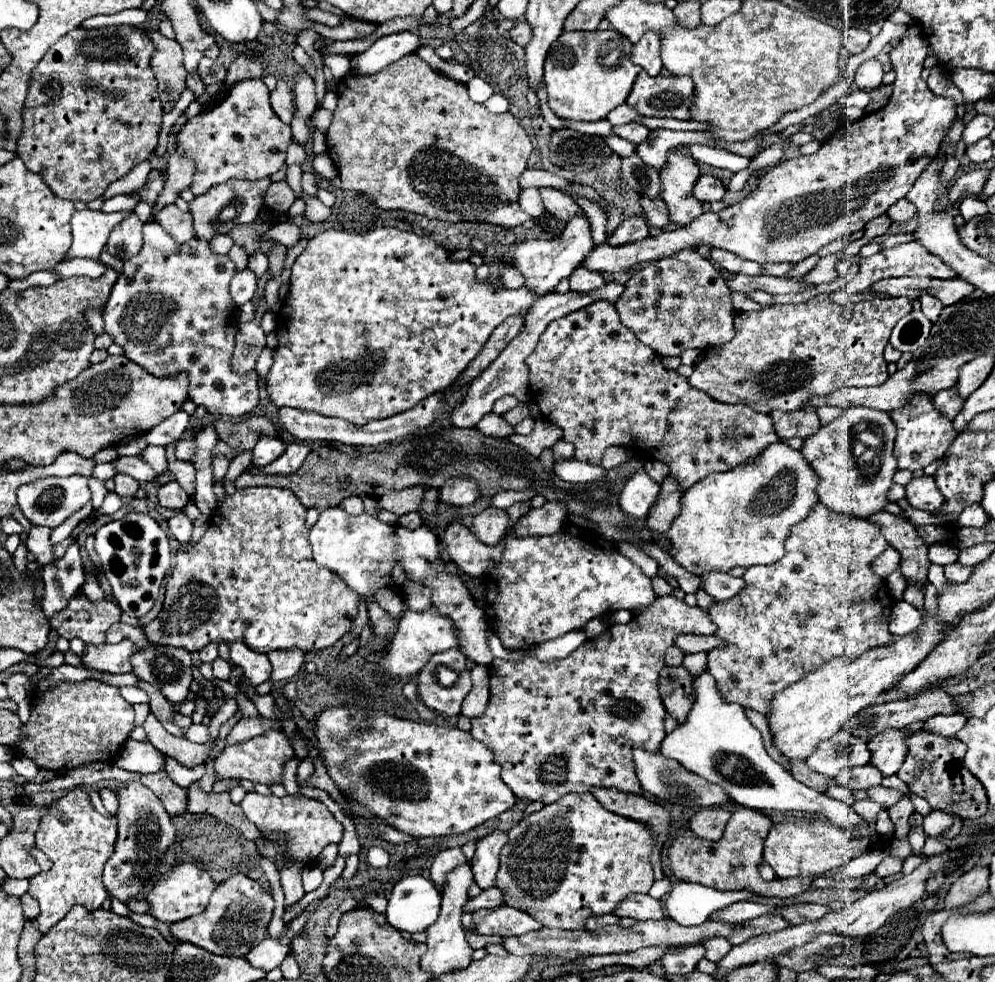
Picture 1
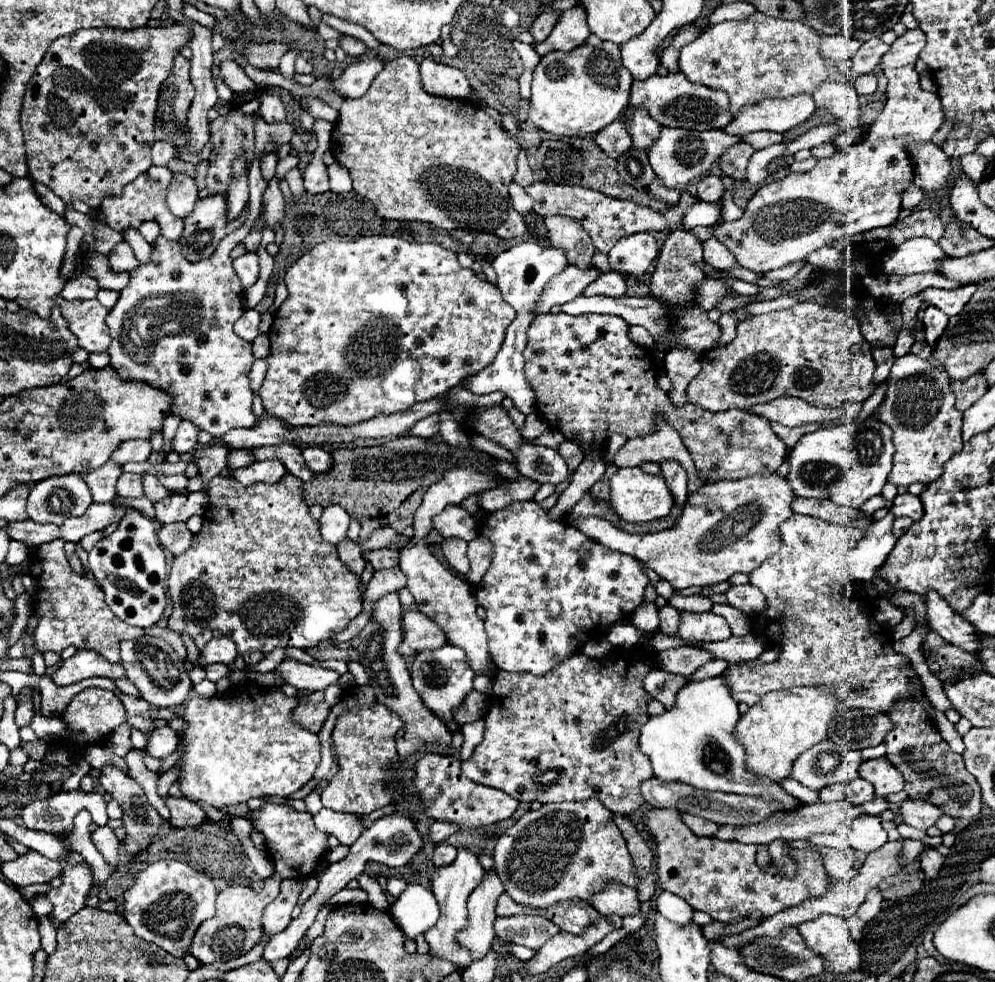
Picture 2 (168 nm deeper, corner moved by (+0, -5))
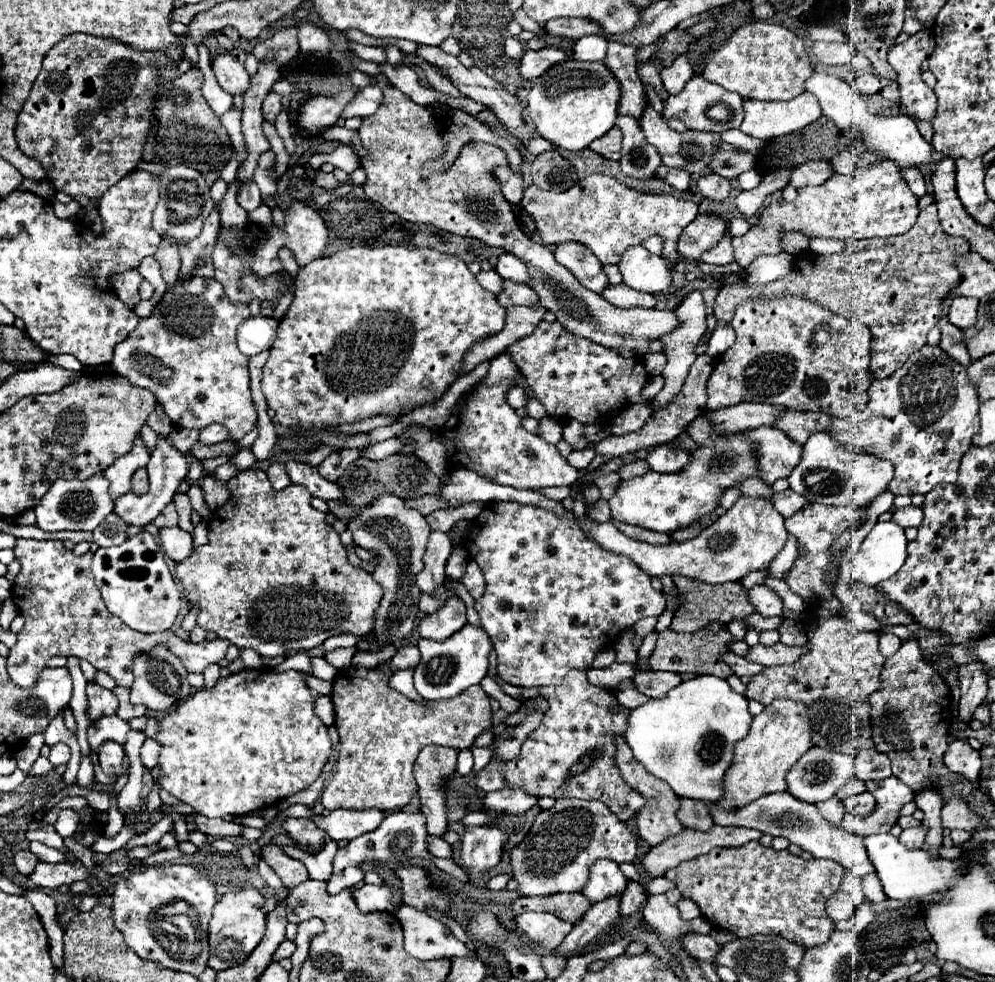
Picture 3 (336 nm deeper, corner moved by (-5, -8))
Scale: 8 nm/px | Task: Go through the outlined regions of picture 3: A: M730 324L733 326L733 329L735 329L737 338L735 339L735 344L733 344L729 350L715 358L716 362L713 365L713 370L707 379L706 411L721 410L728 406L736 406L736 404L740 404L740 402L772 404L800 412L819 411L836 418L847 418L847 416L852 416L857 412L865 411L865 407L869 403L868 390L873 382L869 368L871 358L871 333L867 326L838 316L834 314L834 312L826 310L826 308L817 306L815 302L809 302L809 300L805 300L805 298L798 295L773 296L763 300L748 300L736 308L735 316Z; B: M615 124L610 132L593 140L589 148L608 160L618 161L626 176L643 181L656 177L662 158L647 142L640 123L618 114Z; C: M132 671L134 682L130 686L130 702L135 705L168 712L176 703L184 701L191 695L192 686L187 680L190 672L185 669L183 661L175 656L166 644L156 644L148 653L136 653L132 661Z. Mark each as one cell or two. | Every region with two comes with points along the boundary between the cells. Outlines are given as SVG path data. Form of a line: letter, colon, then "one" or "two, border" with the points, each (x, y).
A: one
B: two, border (616, 124), (622, 131), (618, 161)
C: one

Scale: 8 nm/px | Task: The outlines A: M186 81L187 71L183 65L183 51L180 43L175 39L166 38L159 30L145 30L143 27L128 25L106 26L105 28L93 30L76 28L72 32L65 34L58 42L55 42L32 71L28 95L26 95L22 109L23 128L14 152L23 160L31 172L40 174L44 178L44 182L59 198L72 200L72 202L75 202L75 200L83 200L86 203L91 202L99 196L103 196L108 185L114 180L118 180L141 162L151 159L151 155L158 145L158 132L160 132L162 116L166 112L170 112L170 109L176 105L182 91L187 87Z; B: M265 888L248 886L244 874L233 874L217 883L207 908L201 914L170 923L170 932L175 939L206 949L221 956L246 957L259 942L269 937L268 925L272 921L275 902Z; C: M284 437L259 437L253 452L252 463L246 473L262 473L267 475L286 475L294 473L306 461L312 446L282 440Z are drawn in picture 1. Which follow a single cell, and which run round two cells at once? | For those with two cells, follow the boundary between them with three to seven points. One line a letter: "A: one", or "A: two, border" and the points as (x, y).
A: two, border (145, 30), (154, 46), (150, 67), (165, 112)
B: one
C: two, border (289, 442), (285, 449), (268, 464), (257, 465), (252, 463)

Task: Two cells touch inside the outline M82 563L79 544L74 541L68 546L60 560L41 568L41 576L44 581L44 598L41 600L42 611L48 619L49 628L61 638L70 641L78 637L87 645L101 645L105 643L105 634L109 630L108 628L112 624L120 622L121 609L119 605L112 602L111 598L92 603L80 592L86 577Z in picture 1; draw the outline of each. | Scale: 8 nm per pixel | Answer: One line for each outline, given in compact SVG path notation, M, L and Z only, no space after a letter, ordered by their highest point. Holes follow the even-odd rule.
M74 541L60 560L41 568L44 581L41 605L48 620L66 608L71 598L81 591L86 577L82 563L79 544Z
M79 592L71 598L66 608L49 618L49 628L69 641L78 637L87 645L104 644L108 628L121 620L121 609L112 601L105 598L92 603Z

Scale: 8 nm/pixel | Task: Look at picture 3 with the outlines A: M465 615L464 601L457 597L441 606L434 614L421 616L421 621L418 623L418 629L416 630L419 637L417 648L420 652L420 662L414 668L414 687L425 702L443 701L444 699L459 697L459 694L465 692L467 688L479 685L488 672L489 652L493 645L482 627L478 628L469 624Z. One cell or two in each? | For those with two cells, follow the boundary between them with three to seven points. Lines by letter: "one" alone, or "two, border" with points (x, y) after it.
A: two, border (468, 623), (465, 623), (457, 631), (441, 641), (419, 638)

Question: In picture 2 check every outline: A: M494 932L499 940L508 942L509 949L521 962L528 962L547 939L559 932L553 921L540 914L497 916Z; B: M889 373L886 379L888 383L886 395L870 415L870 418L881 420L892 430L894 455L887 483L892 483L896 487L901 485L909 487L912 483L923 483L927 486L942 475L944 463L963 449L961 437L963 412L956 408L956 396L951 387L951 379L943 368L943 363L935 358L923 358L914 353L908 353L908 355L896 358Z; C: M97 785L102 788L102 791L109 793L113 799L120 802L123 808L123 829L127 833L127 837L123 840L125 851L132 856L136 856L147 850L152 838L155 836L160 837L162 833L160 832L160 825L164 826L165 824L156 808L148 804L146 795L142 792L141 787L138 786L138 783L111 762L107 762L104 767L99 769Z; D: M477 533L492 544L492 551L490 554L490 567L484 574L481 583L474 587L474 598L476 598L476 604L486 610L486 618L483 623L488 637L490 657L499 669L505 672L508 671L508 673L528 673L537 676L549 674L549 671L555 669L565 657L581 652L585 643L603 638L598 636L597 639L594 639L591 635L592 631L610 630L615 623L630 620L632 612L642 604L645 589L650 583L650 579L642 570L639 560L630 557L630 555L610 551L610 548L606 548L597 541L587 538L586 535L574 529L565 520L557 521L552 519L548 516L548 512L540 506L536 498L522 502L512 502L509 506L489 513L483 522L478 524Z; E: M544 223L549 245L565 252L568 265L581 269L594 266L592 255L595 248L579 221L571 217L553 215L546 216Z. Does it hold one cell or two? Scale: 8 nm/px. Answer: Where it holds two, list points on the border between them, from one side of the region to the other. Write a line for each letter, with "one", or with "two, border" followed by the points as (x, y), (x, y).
A: two, border (508, 942), (528, 946), (537, 951)
B: one
C: one
D: one
E: one

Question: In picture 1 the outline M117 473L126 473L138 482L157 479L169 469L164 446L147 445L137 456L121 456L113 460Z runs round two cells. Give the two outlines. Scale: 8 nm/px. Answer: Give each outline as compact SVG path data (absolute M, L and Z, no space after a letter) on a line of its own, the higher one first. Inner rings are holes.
M147 445L141 450L139 457L156 472L157 475L163 474L169 469L164 446Z
M121 456L113 460L111 464L114 464L117 473L126 473L132 476L138 482L149 482L157 479L157 474L137 456Z

